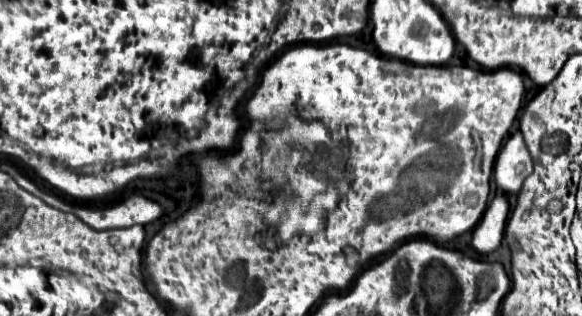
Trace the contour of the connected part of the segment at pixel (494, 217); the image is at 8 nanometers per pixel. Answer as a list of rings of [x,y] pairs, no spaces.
[[[497,195],[487,207],[481,223],[473,231],[473,247],[479,255],[489,255],[501,245],[507,215],[509,215],[509,201],[507,197]]]

